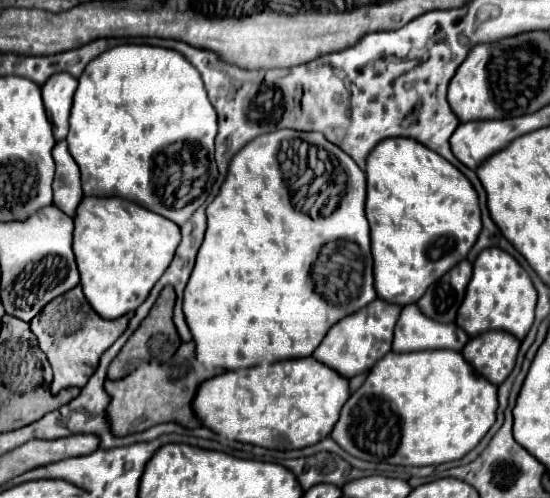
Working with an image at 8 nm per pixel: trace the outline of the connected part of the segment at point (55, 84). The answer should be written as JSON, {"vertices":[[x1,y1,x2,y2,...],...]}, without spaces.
{"vertices":[[53,74,43,90,43,104,53,124,55,140,63,140,69,132,69,112,73,104,73,94,77,88,77,80,71,74]]}

